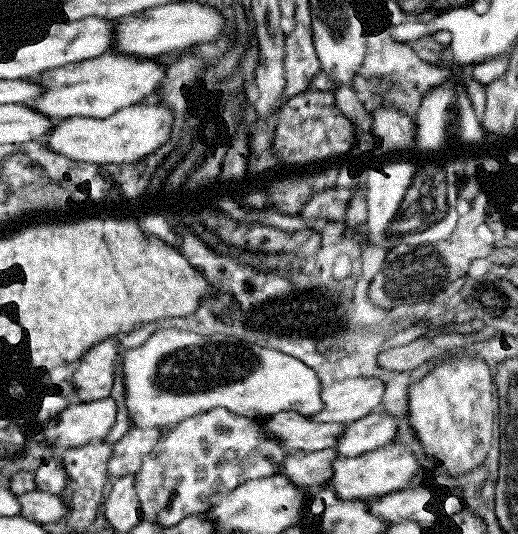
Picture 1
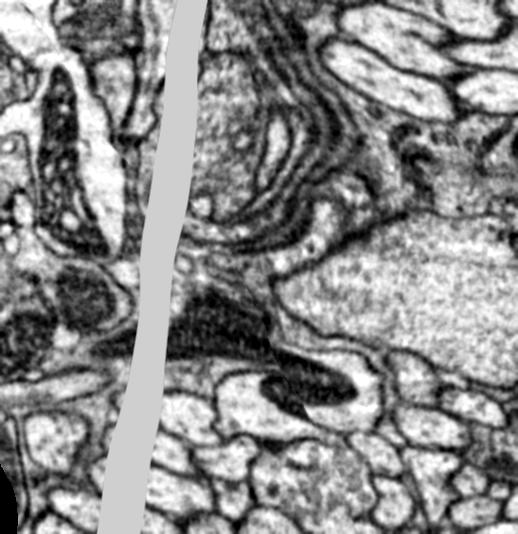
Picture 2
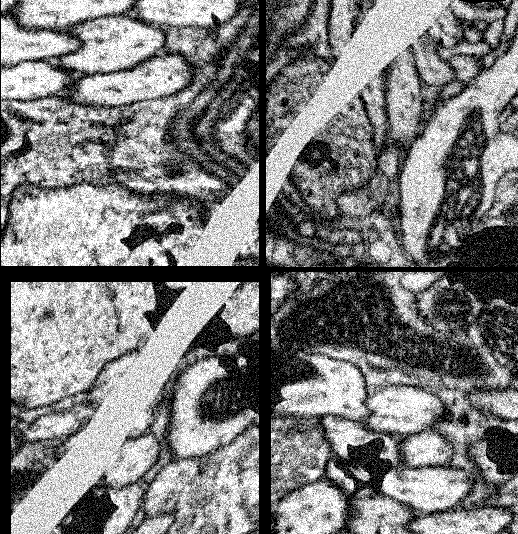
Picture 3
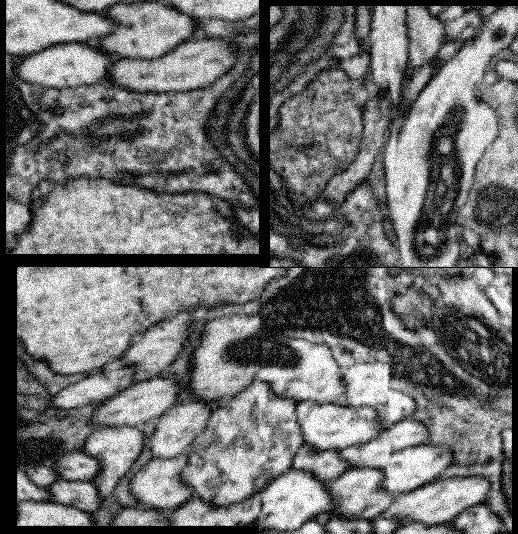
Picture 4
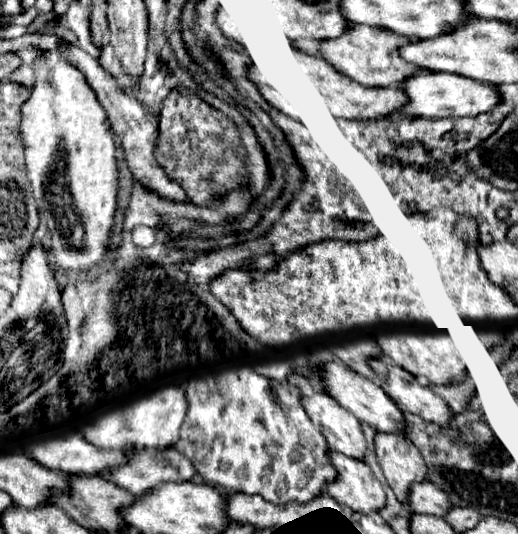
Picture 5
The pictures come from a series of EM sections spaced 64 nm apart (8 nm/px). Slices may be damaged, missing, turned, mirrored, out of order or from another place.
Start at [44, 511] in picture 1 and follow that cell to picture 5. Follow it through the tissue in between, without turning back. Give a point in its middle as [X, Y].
[424, 530]

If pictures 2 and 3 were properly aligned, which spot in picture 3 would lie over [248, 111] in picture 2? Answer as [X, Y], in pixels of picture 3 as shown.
[280, 113]

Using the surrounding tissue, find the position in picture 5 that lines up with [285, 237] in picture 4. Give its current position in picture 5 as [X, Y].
[243, 257]

